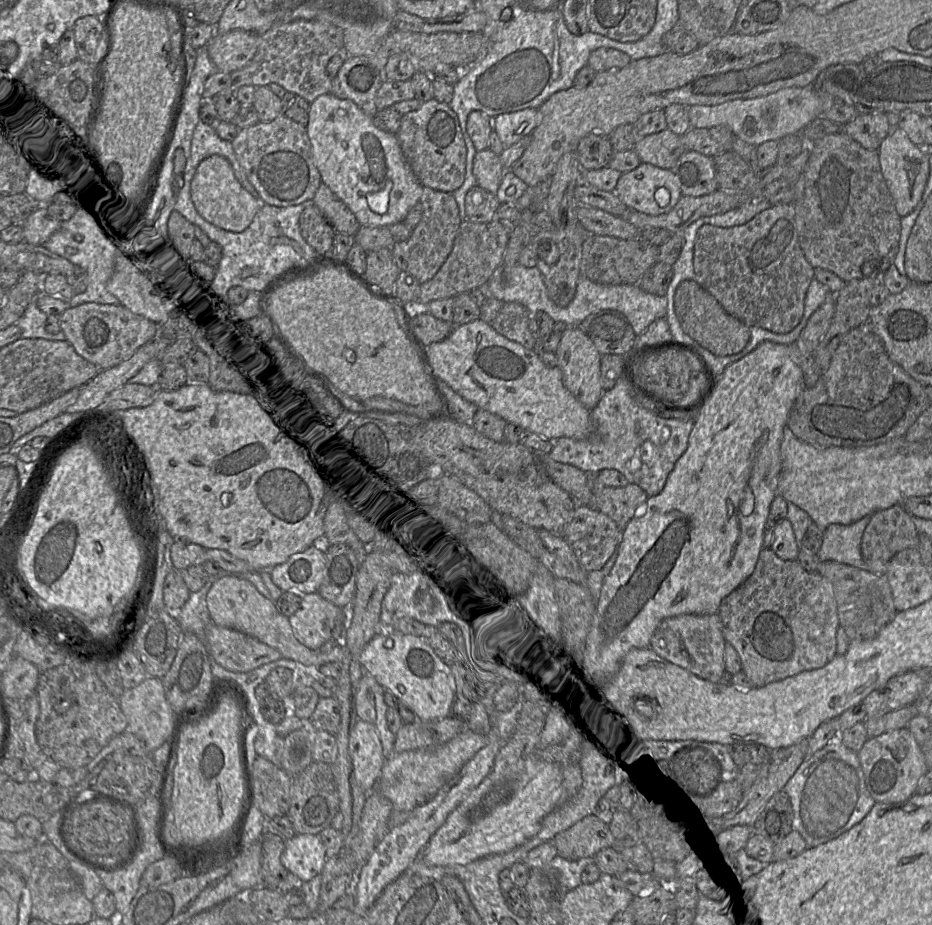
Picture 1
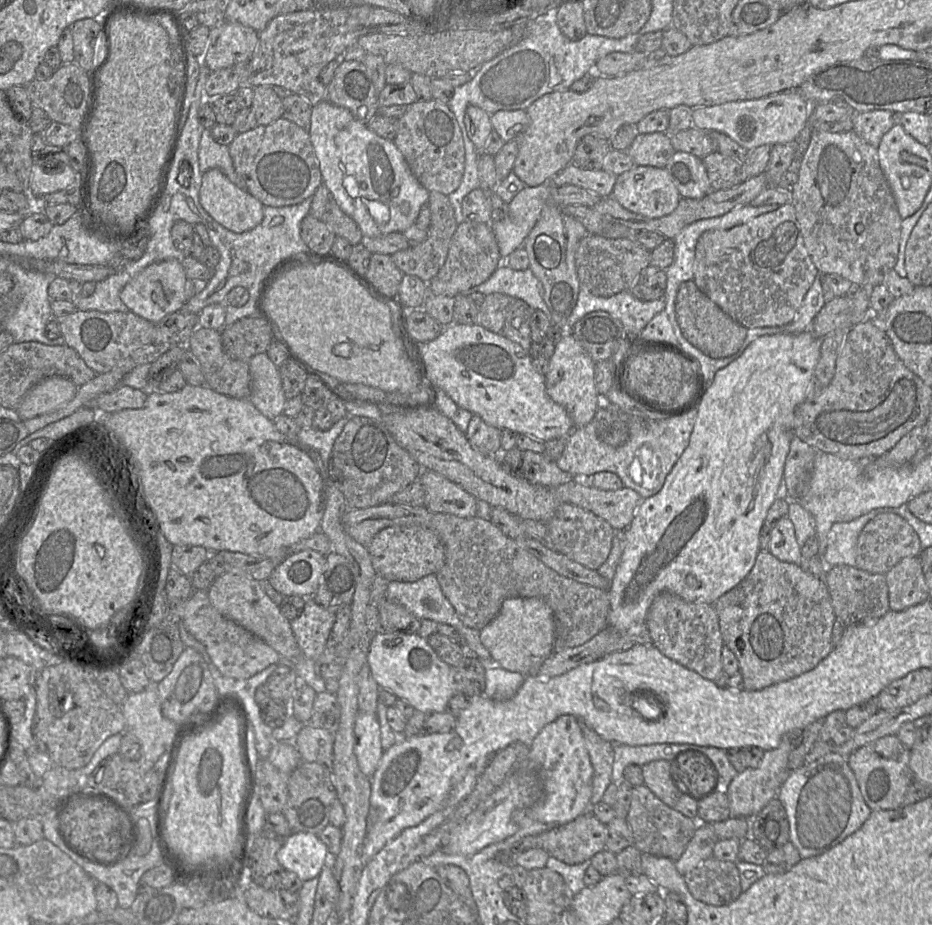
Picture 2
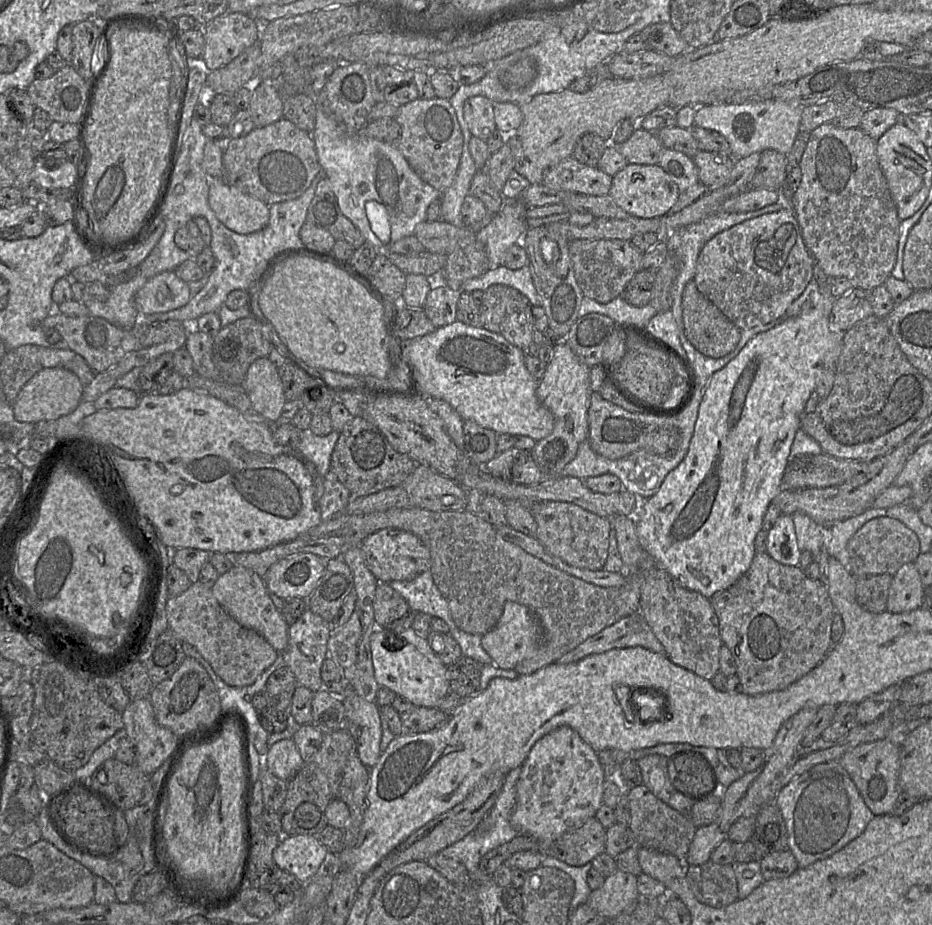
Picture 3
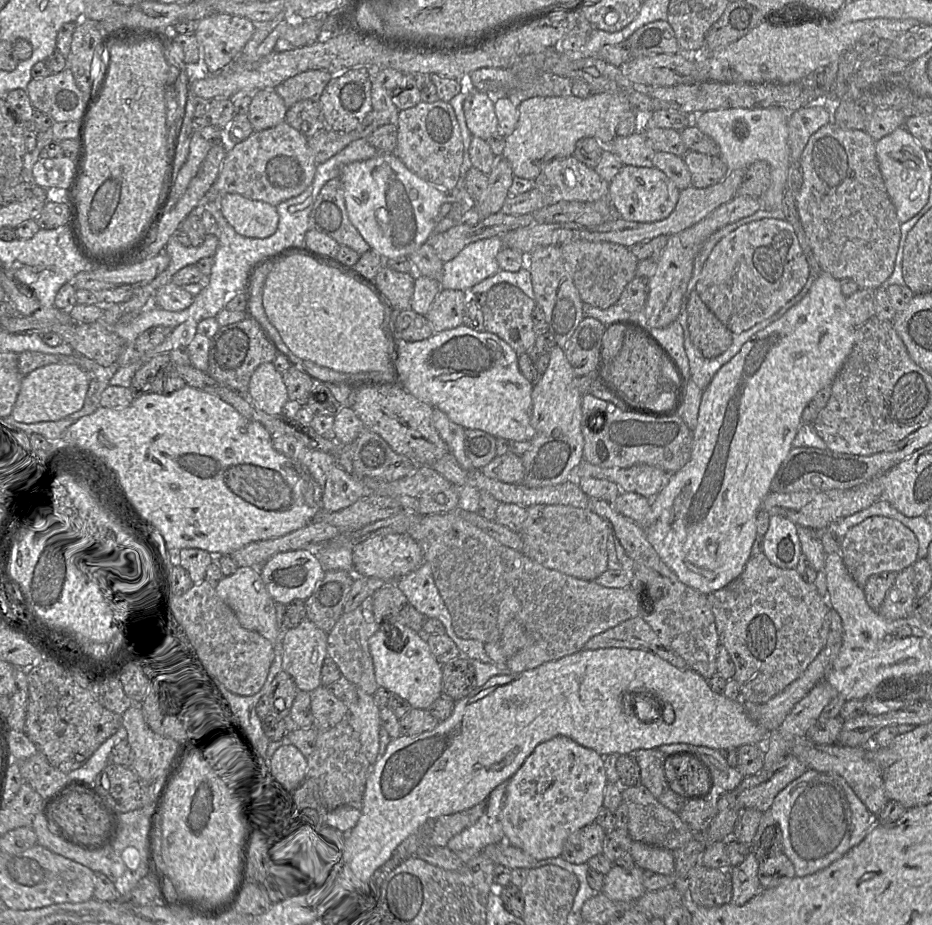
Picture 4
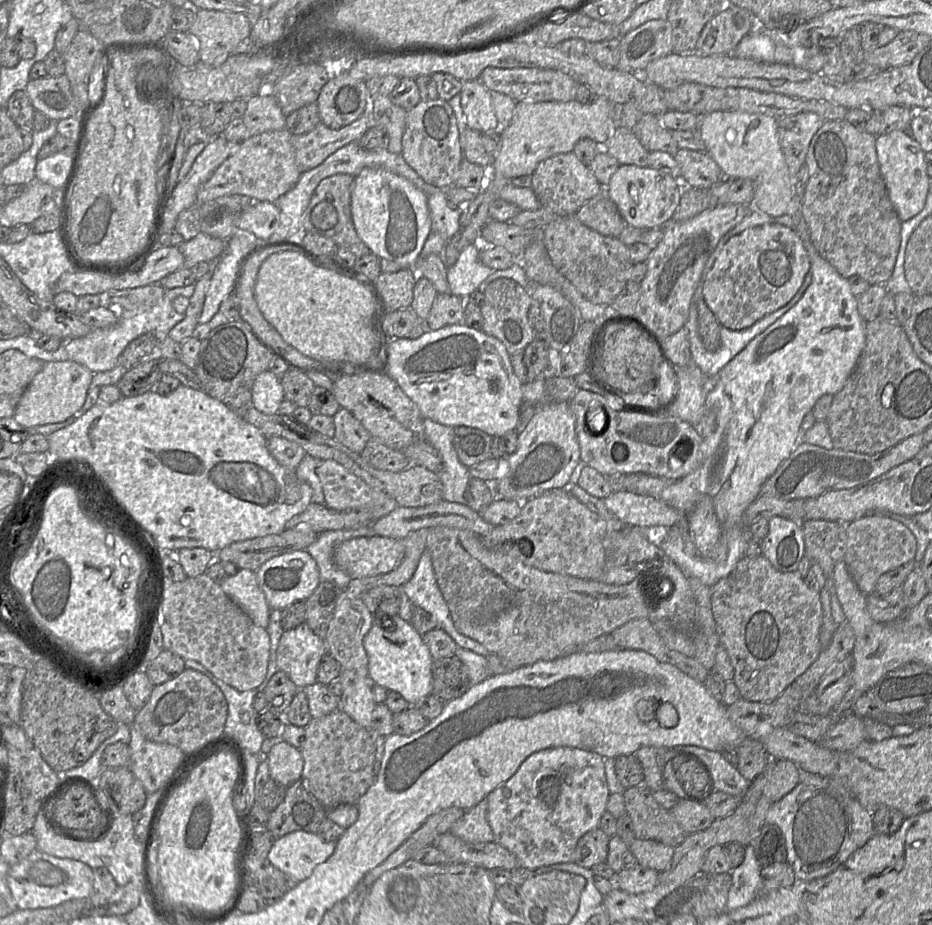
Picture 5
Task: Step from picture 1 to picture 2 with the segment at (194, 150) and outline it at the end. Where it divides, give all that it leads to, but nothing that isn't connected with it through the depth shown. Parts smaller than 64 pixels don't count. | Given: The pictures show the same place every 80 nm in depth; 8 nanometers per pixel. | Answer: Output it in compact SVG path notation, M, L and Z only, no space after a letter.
M204 128L198 148L199 169L203 174L209 169L219 169L233 184L246 191L246 184L236 173L226 145L217 143L211 136L210 129Z

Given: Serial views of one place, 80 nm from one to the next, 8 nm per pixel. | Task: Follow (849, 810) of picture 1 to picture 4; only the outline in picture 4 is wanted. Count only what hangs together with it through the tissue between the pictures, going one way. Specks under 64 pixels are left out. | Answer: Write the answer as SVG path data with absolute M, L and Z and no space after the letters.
M808 769L780 791L768 810L781 828L783 853L791 860L798 877L813 874L840 859L861 842L876 822L875 815L867 809L843 777L813 769Z

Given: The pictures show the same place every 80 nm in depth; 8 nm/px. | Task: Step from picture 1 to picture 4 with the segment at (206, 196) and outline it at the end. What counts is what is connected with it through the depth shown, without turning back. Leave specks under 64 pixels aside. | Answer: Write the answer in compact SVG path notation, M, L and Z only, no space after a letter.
M229 193L220 198L219 205L227 223L239 235L263 239L277 230L278 212L276 207L266 202Z

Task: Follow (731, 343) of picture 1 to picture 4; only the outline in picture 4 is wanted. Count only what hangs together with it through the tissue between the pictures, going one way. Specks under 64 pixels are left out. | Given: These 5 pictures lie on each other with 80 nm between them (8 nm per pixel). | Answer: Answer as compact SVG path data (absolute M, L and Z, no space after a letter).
M693 290L687 302L687 324L693 346L707 359L723 354L732 343L733 333Z

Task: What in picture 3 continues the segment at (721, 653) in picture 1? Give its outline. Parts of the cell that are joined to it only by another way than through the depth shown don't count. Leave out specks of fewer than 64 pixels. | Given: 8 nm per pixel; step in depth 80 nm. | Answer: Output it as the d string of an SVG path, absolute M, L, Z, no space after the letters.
M611 515L606 519L615 530L624 573L627 577L641 577L639 612L664 646L665 654L673 663L711 680L720 671L720 649L723 641L719 631L719 619L710 599L685 588L657 564L640 545L635 518Z

